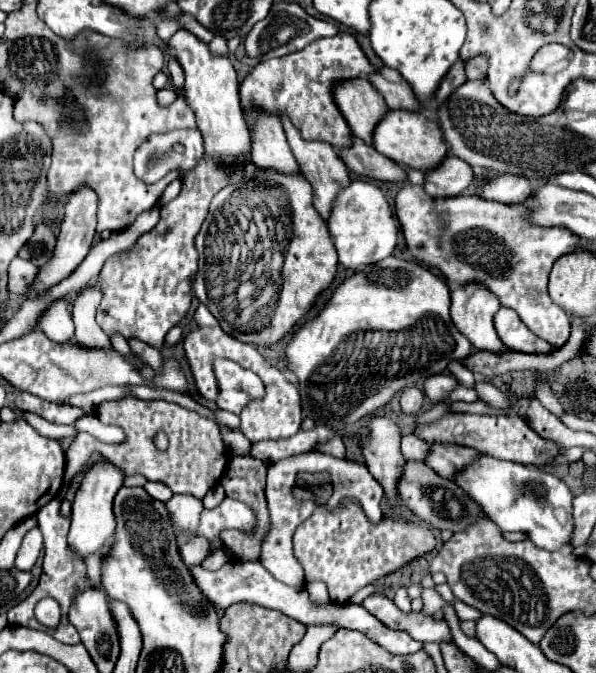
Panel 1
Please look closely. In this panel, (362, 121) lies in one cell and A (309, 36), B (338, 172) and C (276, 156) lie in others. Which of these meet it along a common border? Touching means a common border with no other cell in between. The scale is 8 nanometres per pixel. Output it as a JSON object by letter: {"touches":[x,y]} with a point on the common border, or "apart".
{"A":"apart","B":"apart","C":"apart"}

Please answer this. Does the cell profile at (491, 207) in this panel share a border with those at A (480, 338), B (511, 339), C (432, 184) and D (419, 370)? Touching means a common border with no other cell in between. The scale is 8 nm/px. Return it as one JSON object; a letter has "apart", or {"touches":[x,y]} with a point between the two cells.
{"A":{"touches":[483,285]},"B":{"touches":[526,326]},"C":{"touches":[441,197]},"D":{"touches":[424,264]}}

